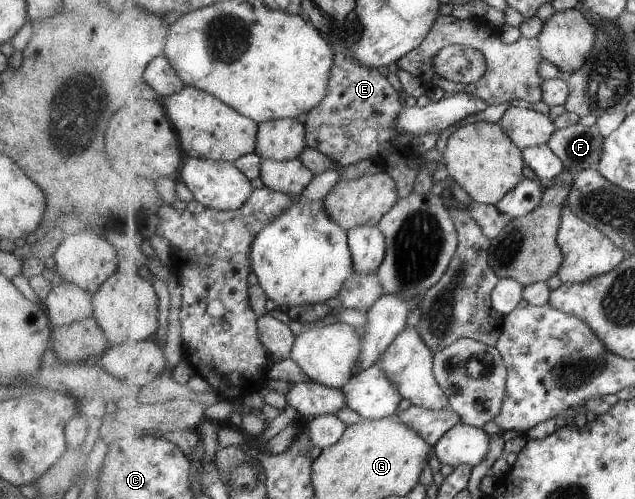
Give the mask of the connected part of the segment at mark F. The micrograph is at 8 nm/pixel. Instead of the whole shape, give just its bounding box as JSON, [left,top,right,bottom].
[549,123,605,176]

